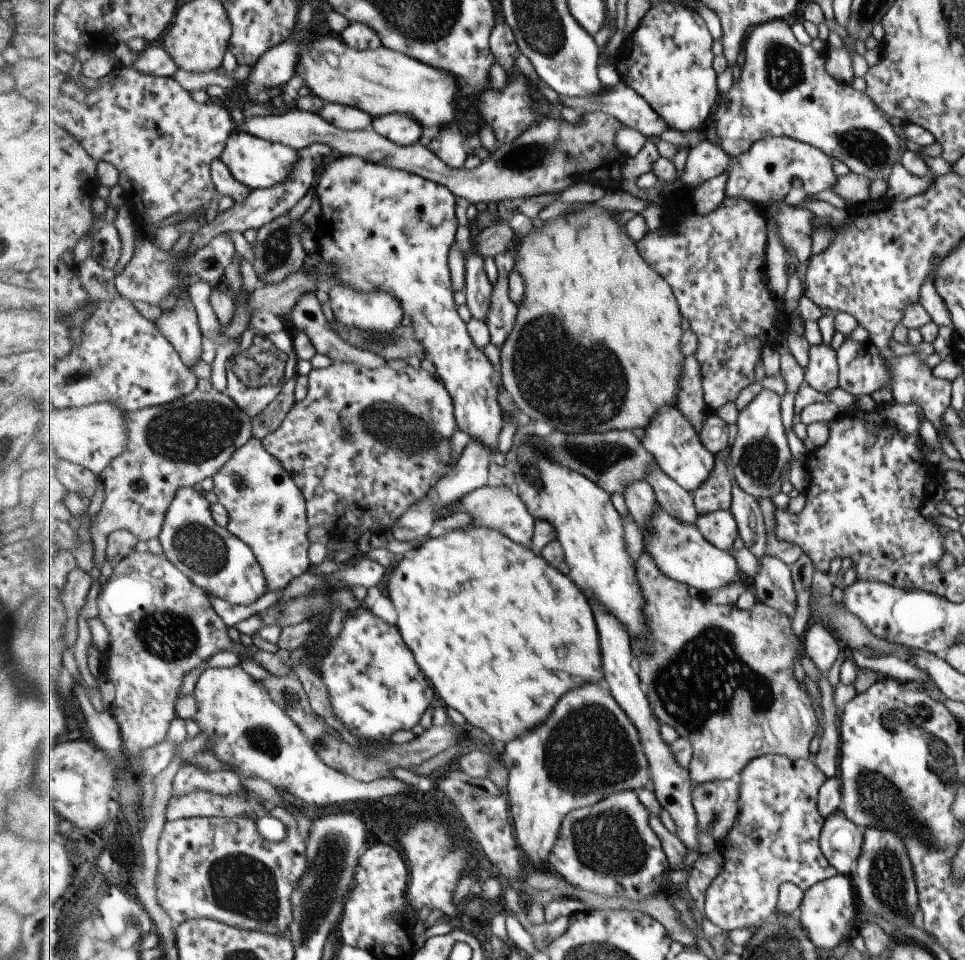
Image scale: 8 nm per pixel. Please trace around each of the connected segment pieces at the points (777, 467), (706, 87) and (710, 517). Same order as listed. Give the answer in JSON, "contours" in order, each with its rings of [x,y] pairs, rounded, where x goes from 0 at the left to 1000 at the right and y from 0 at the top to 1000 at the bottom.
{"contours":[[[[789,405],[782,417],[768,425],[768,431],[761,444],[758,481],[762,503],[774,515],[785,520],[799,520],[799,508],[807,498],[811,488],[823,477],[809,433],[809,415],[800,406]]],[[[688,1],[683,5],[677,5],[668,16],[668,19],[664,22],[662,29],[660,29],[652,40],[646,40],[642,49],[637,56],[637,70],[642,74],[645,83],[653,91],[656,91],[666,102],[668,102],[668,104],[684,119],[684,121],[690,125],[690,128],[695,134],[704,135],[706,138],[714,138],[714,135],[732,136],[741,119],[741,113],[745,107],[745,103],[747,102],[747,96],[744,89],[744,74],[740,72],[740,63],[742,61],[742,58],[740,57],[739,49],[739,38],[737,38],[735,29],[733,29],[733,23],[728,21],[728,17],[726,17],[724,13],[714,9],[712,6],[708,6],[706,4],[701,5],[698,2]]],[[[758,531],[726,534],[721,547],[735,565],[750,574],[759,574],[762,560],[767,556],[765,541]]]]}

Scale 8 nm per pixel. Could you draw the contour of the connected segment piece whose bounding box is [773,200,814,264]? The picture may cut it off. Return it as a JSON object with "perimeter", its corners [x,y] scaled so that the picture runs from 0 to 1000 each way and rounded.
{"perimeter":[[[816,208],[808,213],[808,222],[803,228],[808,235],[811,254],[824,264],[824,271],[832,275],[841,267],[839,244],[841,240],[842,222],[833,217],[823,217]]]}

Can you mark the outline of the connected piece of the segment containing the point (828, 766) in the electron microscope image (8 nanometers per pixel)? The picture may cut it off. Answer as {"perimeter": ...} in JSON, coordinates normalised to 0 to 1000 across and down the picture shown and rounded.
{"perimeter":[[[851,702],[846,715],[852,725],[850,738],[854,750],[853,763],[849,771],[848,781],[842,789],[845,798],[856,808],[864,809],[867,804],[869,764],[867,757],[866,738],[863,733],[864,717],[859,714],[856,704]]]}

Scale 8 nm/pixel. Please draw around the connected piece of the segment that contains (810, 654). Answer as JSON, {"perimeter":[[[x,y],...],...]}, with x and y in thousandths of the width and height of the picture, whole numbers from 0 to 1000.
{"perimeter":[[[845,647],[835,652],[831,668],[832,680],[842,690],[845,696],[848,696],[850,701],[857,700],[870,678],[861,658],[853,654],[849,647]]]}

